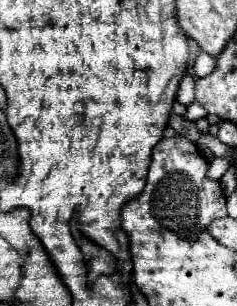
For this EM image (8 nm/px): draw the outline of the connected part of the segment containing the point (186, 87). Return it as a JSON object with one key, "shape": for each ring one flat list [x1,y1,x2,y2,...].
{"shape":[[185,73,183,81,179,83,179,89,177,89,177,101,179,101,179,103,189,105,189,103,193,103,193,101,195,101,193,85,195,85,195,79,191,77,191,73]]}

